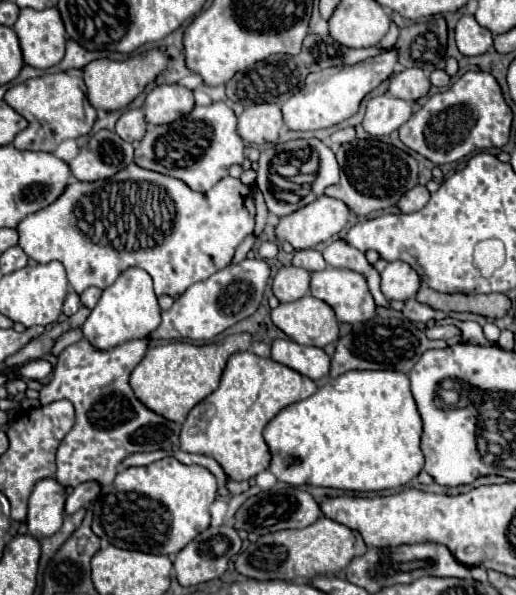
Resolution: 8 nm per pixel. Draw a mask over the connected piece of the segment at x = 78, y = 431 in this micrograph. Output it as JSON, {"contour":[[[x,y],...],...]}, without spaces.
{"contour":[[[81,339],[59,355],[53,377],[41,389],[39,401],[45,405],[57,399],[69,399],[75,407],[75,425],[57,447],[55,479],[63,487],[77,487],[93,479],[109,485],[127,455],[159,449],[169,451],[179,443],[181,425],[169,423],[165,417],[147,409],[129,387],[129,375],[145,357],[147,343],[147,339],[137,339],[99,351],[87,339]]]}

